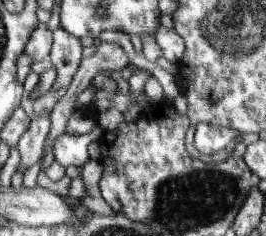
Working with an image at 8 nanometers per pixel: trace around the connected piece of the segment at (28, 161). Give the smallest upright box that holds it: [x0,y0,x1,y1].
[17,111,51,173]

